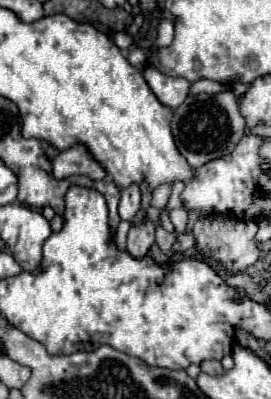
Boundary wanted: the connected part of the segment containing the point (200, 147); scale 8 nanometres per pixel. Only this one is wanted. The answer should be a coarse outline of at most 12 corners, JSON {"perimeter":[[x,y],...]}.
{"perimeter":[[230,89],[188,95],[172,135],[192,169],[232,153],[246,121]]}

